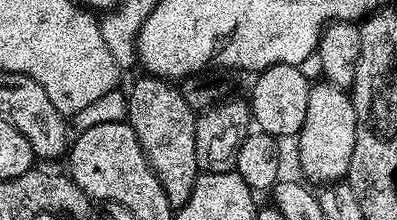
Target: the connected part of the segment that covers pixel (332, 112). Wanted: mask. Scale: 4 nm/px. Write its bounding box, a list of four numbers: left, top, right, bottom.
[296,81,356,185]

